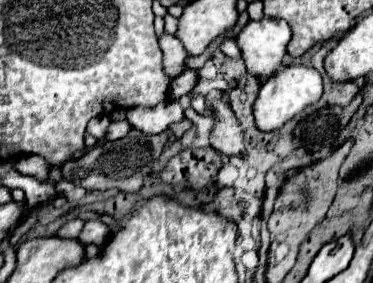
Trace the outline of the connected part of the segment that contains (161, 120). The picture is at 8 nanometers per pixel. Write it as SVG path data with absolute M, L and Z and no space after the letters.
M164 100L154 108L130 108L128 110L128 122L140 130L142 134L160 134L166 130L172 122L182 122L184 110L178 100Z

